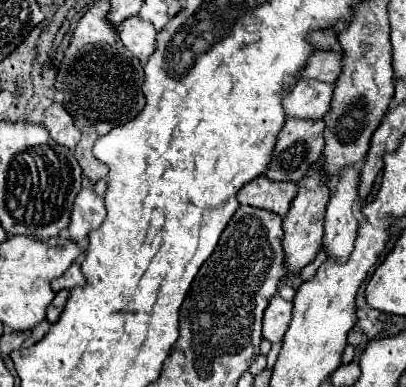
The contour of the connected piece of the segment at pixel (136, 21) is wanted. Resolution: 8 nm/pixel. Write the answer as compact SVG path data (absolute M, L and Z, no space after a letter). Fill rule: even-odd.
M140 16L124 20L118 28L118 36L124 42L124 46L142 62L146 62L156 50L156 30L150 22L142 20Z

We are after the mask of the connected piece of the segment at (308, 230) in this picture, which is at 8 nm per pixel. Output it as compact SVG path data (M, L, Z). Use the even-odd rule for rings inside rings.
M320 170L308 172L298 182L298 186L300 186L300 192L292 200L292 208L286 214L286 218L284 218L282 246L284 246L284 256L286 256L286 260L284 260L284 264L286 264L286 276L300 274L300 270L318 256L318 252L322 248L322 234L324 234L324 228L322 228L324 210L326 210L326 204L328 204L328 198L330 198L330 190L324 184L324 178L322 178Z

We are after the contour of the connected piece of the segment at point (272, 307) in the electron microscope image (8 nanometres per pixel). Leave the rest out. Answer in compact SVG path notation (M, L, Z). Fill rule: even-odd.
M276 294L264 312L264 328L262 328L264 338L270 340L272 344L282 342L290 320L292 320L292 302Z

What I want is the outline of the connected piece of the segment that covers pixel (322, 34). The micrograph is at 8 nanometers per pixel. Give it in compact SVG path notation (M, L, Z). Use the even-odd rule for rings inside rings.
M332 30L312 32L312 42L322 50L332 50L334 46L338 46L338 38L336 38L336 34Z

